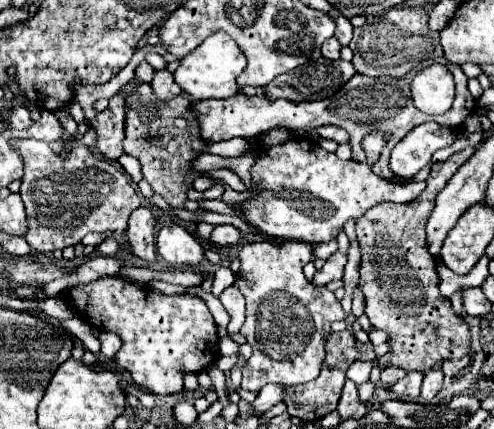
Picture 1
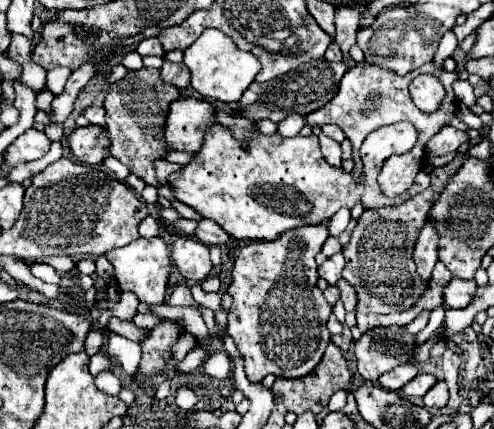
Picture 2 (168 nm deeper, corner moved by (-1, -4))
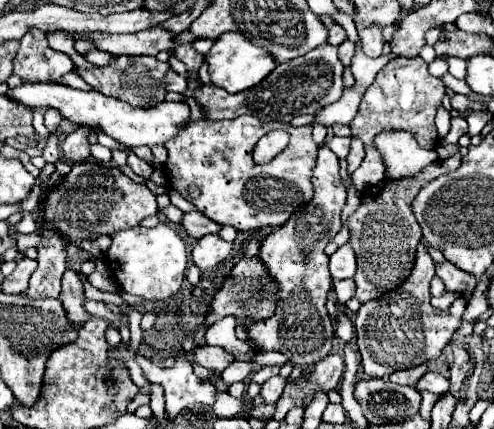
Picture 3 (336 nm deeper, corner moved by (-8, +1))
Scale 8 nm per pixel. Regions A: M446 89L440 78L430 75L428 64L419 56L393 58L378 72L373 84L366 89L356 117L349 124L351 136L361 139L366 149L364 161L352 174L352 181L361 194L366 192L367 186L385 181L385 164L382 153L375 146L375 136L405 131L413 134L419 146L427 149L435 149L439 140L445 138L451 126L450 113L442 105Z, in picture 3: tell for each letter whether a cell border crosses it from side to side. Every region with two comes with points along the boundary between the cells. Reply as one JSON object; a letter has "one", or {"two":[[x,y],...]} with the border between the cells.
{"A":{"two":[[441,105],[438,107],[434,117],[436,134],[439,139]]}}

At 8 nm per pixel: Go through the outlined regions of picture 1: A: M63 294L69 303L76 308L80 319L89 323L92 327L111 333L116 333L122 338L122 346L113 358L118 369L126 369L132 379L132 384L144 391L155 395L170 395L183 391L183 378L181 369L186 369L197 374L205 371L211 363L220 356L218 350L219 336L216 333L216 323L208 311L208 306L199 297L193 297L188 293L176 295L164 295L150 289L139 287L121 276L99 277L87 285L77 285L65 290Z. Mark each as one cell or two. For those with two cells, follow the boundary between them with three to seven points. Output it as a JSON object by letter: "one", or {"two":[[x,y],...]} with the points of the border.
{"A":"one"}

